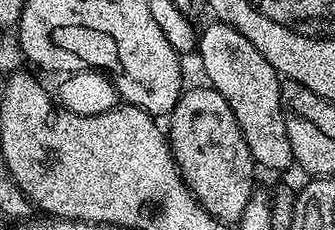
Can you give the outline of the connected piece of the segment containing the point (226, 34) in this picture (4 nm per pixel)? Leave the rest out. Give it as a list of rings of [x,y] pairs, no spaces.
[[[215,24],[202,29],[198,37],[200,65],[208,76],[207,84],[216,89],[218,95],[226,99],[230,111],[234,111],[234,119],[238,119],[246,147],[250,147],[250,155],[261,170],[293,168],[290,135],[286,131],[280,102],[280,74],[266,63],[266,59],[262,59],[262,51],[258,51],[246,35],[229,25]]]

